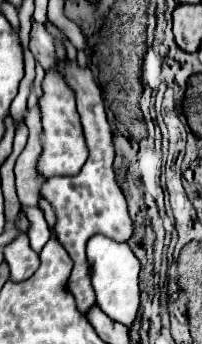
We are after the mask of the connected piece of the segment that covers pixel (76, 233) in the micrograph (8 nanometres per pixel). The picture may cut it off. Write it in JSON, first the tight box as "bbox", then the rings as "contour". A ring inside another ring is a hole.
{"bbox":[29,20,133,314],"contour":[[[33,20],[31,32],[29,32],[29,50],[35,56],[35,60],[43,66],[45,72],[57,68],[61,72],[61,76],[65,78],[67,86],[75,92],[77,112],[79,112],[81,126],[83,126],[83,136],[85,136],[87,148],[89,148],[89,158],[77,176],[53,176],[41,188],[41,196],[45,196],[45,200],[51,202],[55,216],[57,216],[57,224],[55,224],[57,238],[73,260],[73,270],[71,270],[71,276],[67,282],[67,290],[75,296],[79,312],[85,314],[87,308],[91,308],[95,304],[93,288],[89,288],[89,272],[87,272],[87,264],[85,264],[85,240],[89,240],[89,236],[93,236],[93,234],[105,234],[117,242],[127,242],[133,234],[133,224],[131,224],[131,218],[127,212],[125,196],[115,182],[113,134],[111,134],[111,126],[107,122],[105,106],[101,100],[101,90],[95,84],[91,70],[81,68],[77,62],[71,62],[69,58],[59,60],[57,52],[55,52],[57,50],[55,36],[51,36],[47,26],[37,20]]]}

